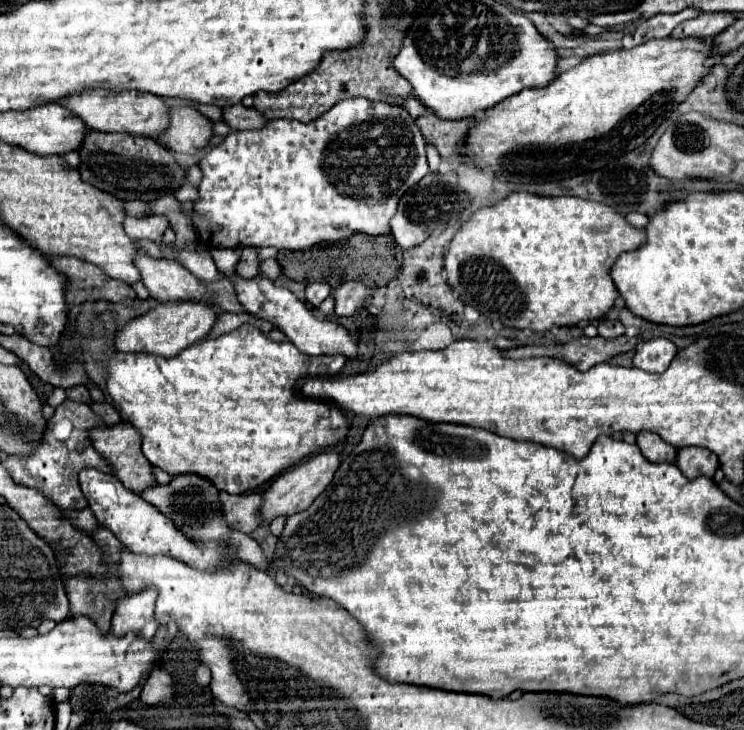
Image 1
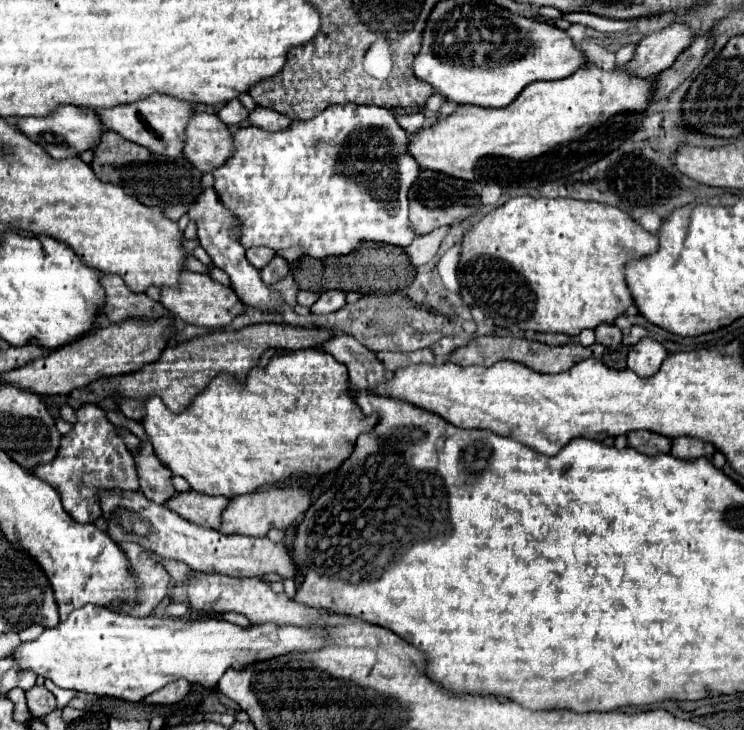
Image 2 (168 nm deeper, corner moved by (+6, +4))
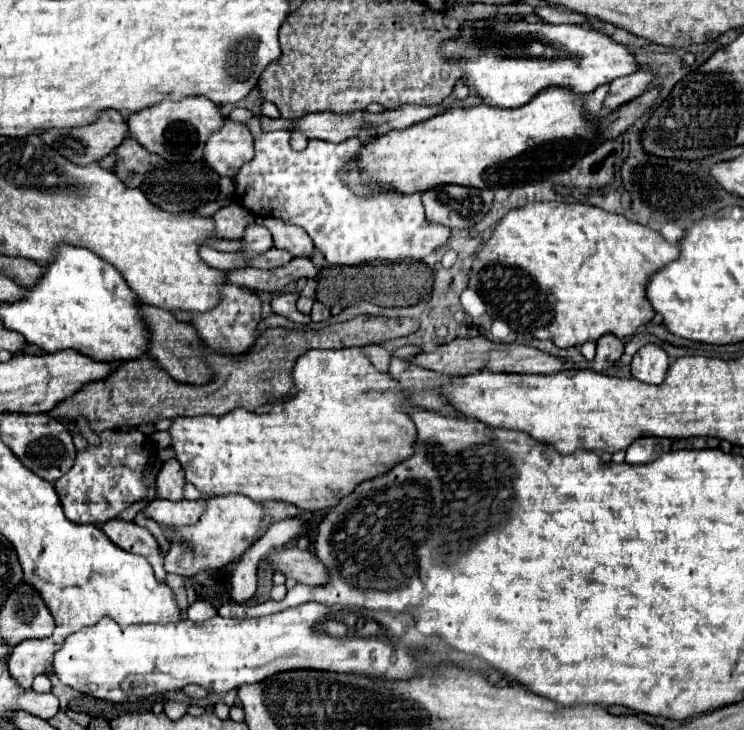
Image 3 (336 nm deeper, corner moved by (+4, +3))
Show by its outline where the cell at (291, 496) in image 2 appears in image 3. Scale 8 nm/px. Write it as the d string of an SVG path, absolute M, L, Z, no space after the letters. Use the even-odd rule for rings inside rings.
M246 495L210 497L208 509L202 515L202 521L198 521L198 525L178 527L178 533L182 533L182 537L186 537L186 541L190 541L194 549L182 549L182 545L170 543L170 551L164 557L166 571L192 577L202 569L222 569L224 565L240 557L252 543L256 543L264 523L262 519L264 519L264 507Z

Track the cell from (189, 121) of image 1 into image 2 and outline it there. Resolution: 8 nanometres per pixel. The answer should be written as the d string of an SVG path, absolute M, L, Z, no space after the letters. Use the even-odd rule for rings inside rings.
M194 114L186 128L184 156L200 172L212 172L232 156L232 132L216 114Z

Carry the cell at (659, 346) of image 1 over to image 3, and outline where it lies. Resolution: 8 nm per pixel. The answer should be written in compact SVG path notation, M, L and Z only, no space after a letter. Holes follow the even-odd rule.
M648 343L632 359L632 377L642 383L658 385L664 381L668 365L670 361L666 351L654 343Z

